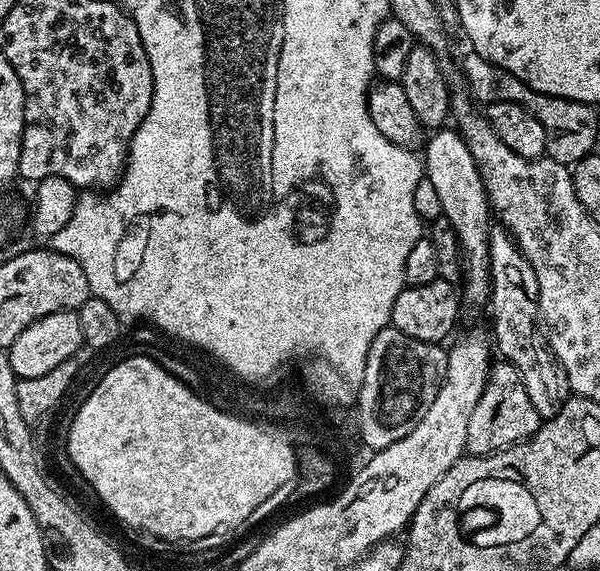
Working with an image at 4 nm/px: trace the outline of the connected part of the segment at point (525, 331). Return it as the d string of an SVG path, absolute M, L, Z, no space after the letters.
M499 224L493 225L488 236L488 274L492 278L492 293L488 295L487 305L492 306L490 334L494 339L495 349L498 354L500 349L499 357L516 367L522 376L526 396L530 396L530 404L534 404L541 419L552 418L560 411L560 406L565 400L566 383L546 341L545 331L538 321L538 276L534 276L530 260L522 256L511 234Z

